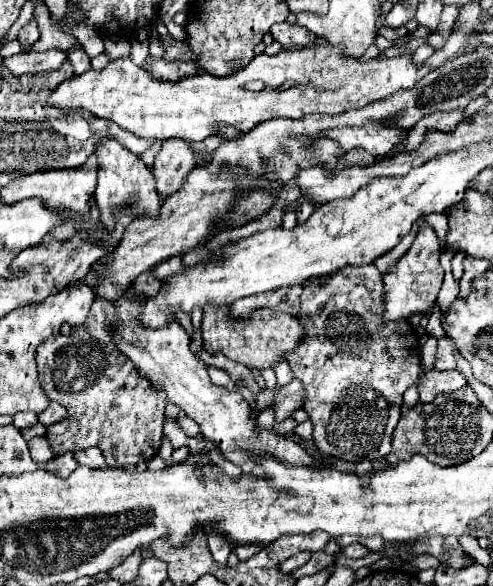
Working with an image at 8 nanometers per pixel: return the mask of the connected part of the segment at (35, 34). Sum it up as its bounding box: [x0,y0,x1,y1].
[17,18,39,52]

